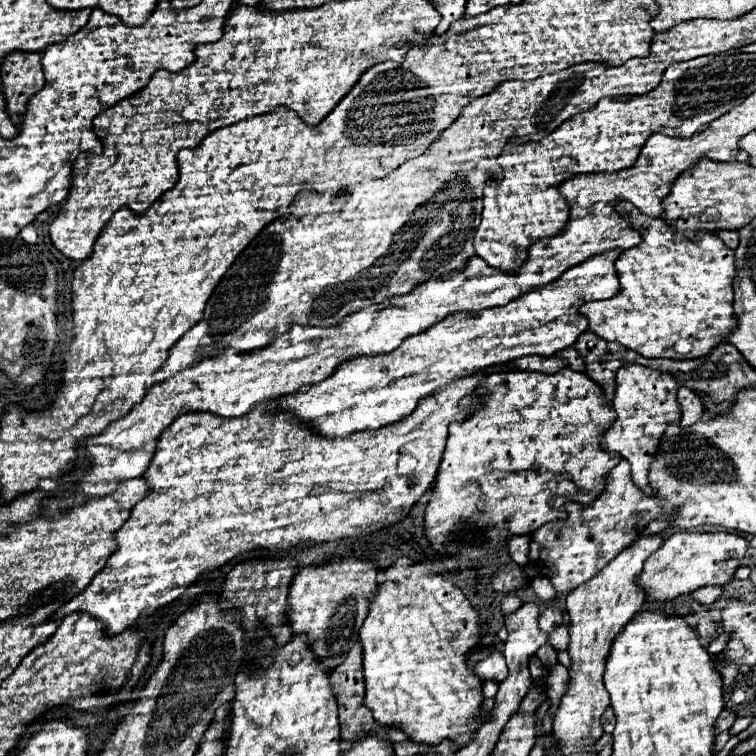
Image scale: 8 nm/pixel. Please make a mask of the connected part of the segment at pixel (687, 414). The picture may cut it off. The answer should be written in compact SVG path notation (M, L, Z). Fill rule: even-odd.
M679 387L679 393L677 393L677 401L681 403L681 411L683 411L683 417L681 417L681 425L693 425L695 421L701 419L703 415L703 403L701 403L701 397L693 391L689 391L689 387Z

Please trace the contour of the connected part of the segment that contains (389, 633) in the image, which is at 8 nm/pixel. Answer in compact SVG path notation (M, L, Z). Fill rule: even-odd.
M399 557L393 565L383 569L383 583L379 583L369 613L359 631L363 647L365 671L365 705L373 711L379 725L397 725L413 741L439 743L449 737L457 749L473 739L475 729L483 719L477 719L481 697L481 677L467 671L465 653L479 645L479 617L459 587L455 587L441 573L429 573L425 563L409 557Z

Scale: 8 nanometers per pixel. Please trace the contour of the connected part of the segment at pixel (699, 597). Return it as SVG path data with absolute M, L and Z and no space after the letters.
M699 587L695 591L689 593L693 601L701 603L701 605L711 605L715 599L719 599L723 595L723 587Z

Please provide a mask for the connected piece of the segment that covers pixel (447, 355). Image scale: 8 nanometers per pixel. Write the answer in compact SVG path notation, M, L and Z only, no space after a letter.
M615 249L597 257L589 257L587 261L569 269L549 287L533 289L521 295L521 299L513 299L513 303L507 303L505 307L493 307L489 311L477 311L477 313L449 315L437 325L429 327L429 331L423 331L421 335L411 335L409 339L405 339L405 343L401 343L401 347L397 347L397 351L391 351L389 355L365 355L361 359L349 359L349 363L343 363L343 367L333 371L329 379L323 379L321 383L311 385L307 391L299 391L297 395L281 397L279 411L311 425L317 431L317 435L325 439L349 437L357 431L379 429L389 423L405 419L421 399L485 367L501 365L519 359L523 355L551 357L555 351L571 347L577 341L577 337L587 329L587 319L579 315L579 307L583 303L595 299L609 299L619 291L619 279L613 265L619 253L621 251Z

